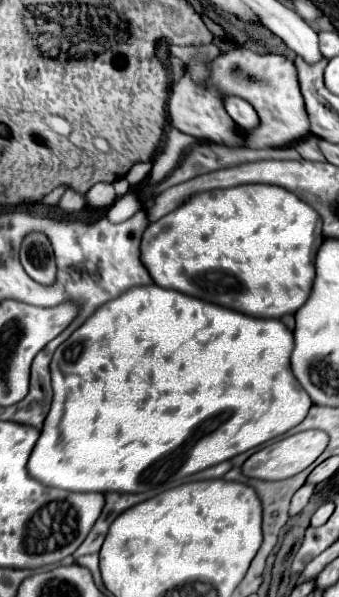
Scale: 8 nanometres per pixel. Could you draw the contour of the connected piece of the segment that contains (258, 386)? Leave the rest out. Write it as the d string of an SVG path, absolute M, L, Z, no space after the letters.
M157 285L133 287L119 295L117 299L101 305L53 355L51 379L53 379L53 401L47 413L41 437L31 453L27 471L33 479L47 487L57 487L65 491L117 491L117 493L143 493L151 489L169 489L179 485L183 477L203 471L211 465L227 461L243 451L249 451L269 439L275 439L289 429L293 429L313 405L305 389L293 377L289 357L293 349L293 333L279 319L255 319L251 315L241 315L237 311L205 303L201 299L183 295L179 291L161 289Z

